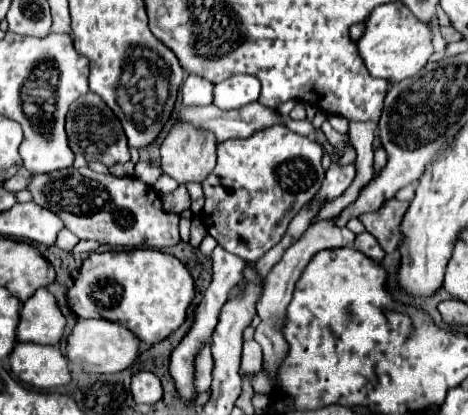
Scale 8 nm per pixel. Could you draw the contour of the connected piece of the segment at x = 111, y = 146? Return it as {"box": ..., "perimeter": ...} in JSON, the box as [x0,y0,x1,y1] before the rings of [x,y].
{"box":[65,92,129,168],"perimeter":[[[87,92],[85,96],[77,98],[71,104],[65,128],[67,128],[71,150],[75,154],[83,154],[87,162],[101,162],[107,168],[129,162],[129,148],[127,148],[127,138],[121,128],[121,122],[115,118],[115,114],[107,108],[107,104],[97,94]]]}

